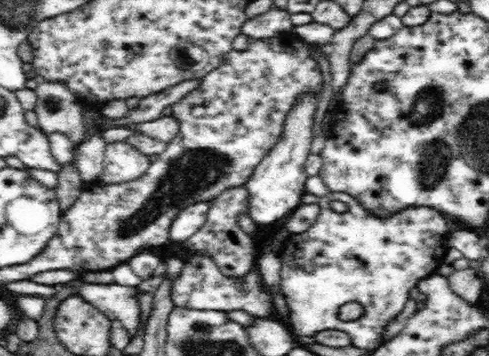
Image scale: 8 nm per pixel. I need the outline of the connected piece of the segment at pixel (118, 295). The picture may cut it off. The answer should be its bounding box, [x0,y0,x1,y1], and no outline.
[78,283,140,338]

